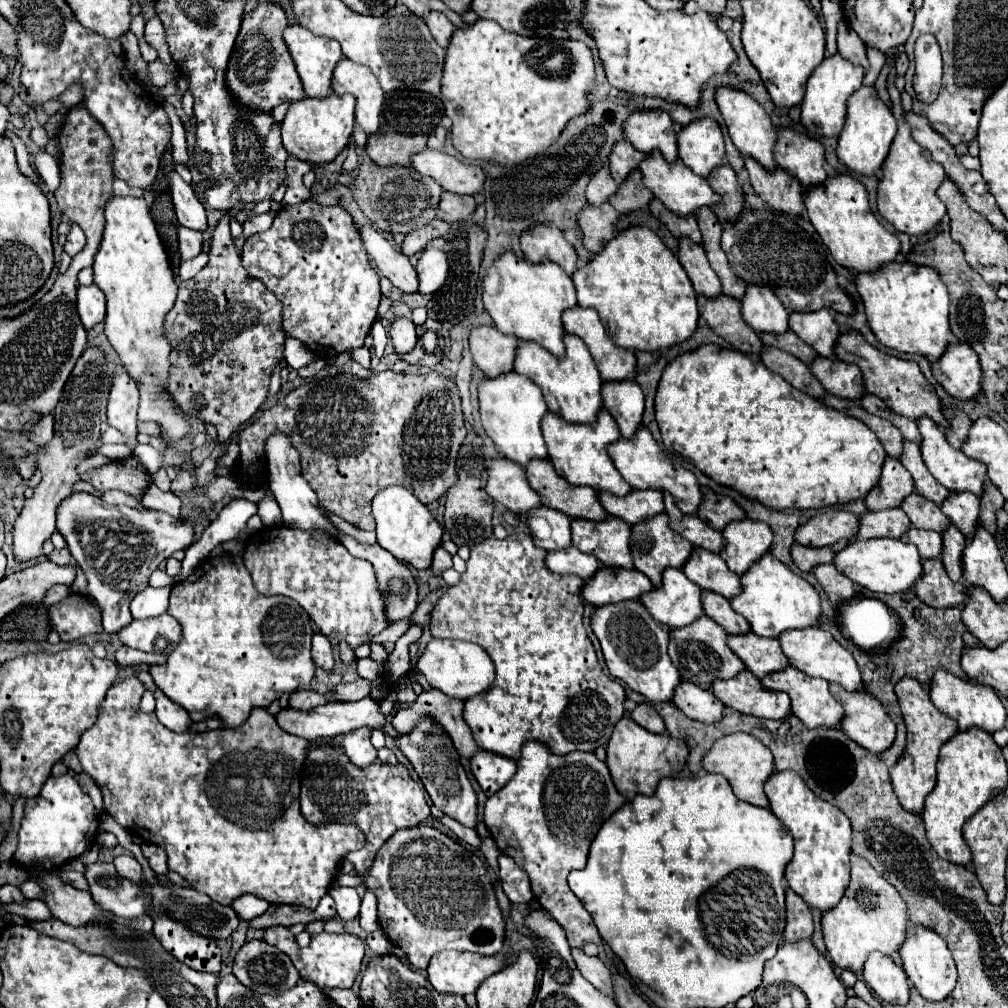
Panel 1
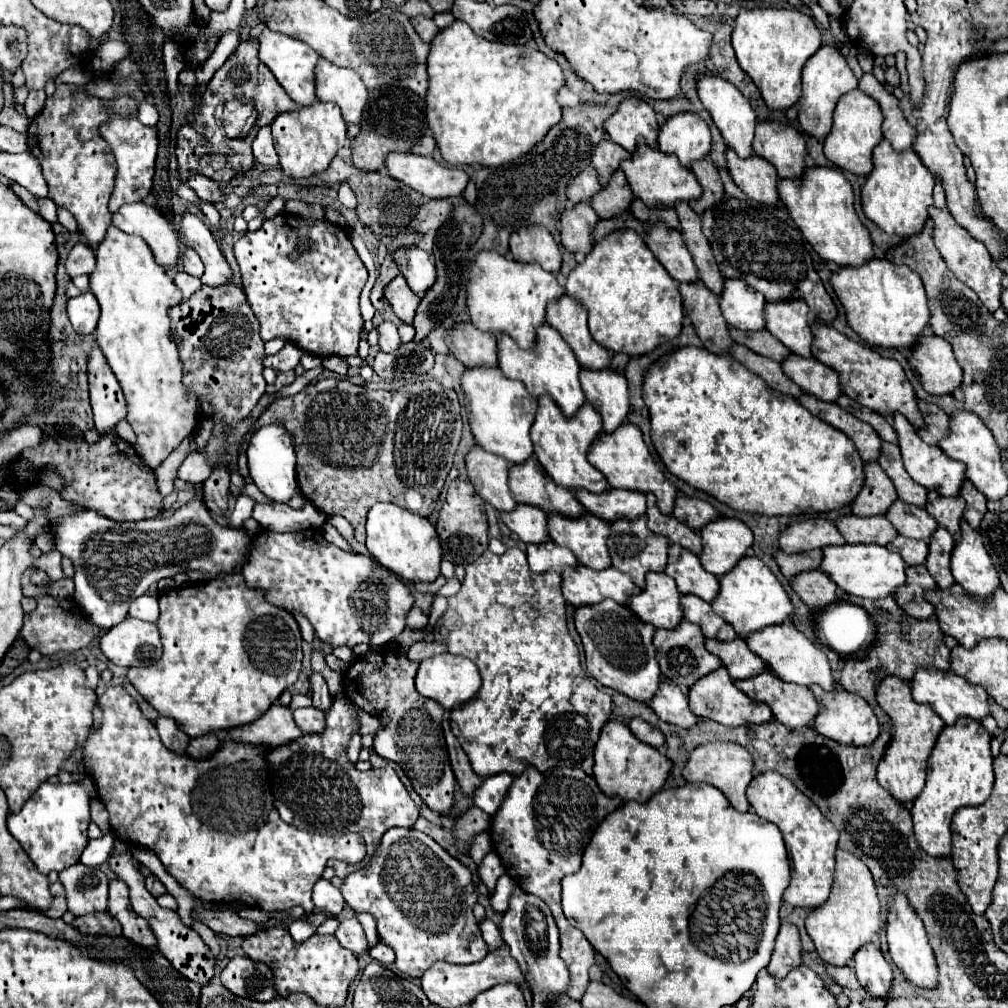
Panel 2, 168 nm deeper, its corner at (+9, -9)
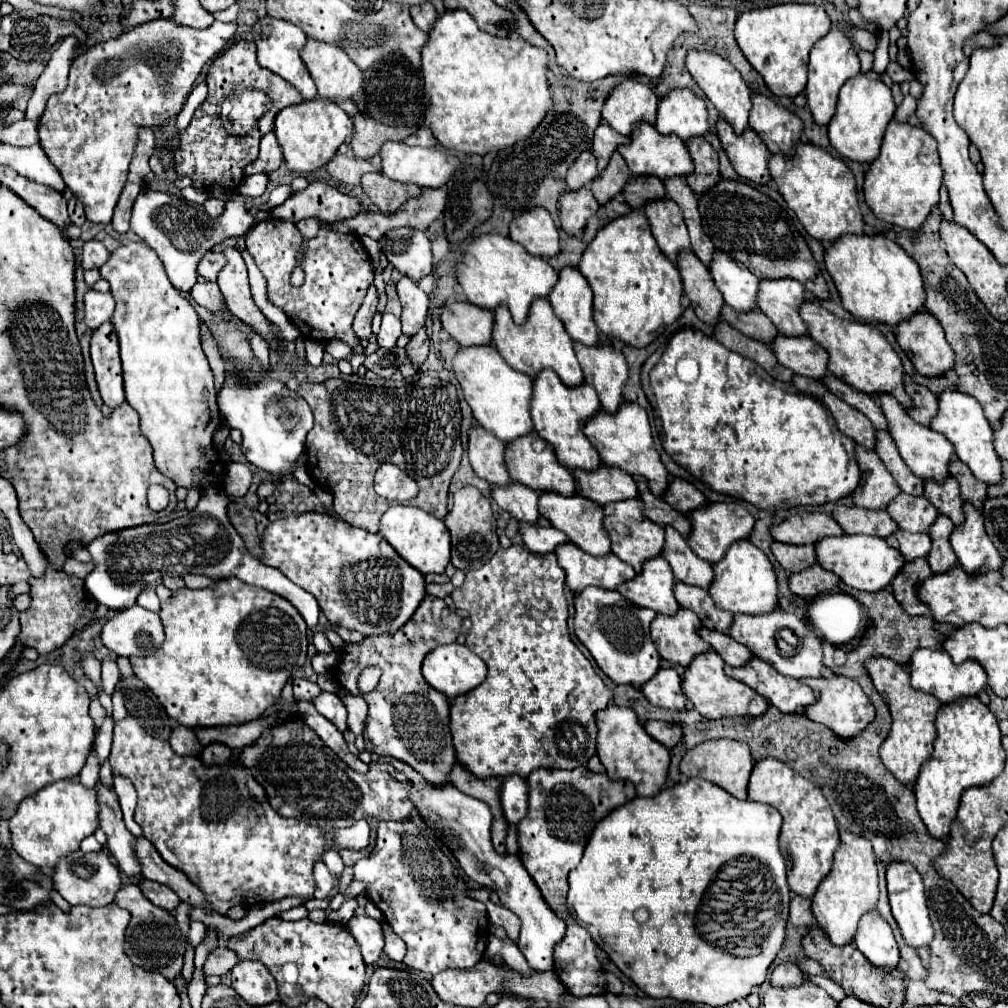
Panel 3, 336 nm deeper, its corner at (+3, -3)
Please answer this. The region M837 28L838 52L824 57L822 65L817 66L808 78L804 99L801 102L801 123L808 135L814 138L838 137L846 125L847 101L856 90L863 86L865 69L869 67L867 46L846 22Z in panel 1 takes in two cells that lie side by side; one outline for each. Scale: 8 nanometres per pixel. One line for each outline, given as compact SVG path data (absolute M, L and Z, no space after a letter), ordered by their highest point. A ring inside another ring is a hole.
M841 22L837 26L837 55L846 58L853 64L863 66L863 69L867 69L869 67L867 46L863 44L862 39L848 23Z
M840 55L824 57L822 65L817 66L808 78L804 99L801 102L801 123L808 135L814 138L838 137L846 125L847 101L856 90L863 86L865 69L853 64Z

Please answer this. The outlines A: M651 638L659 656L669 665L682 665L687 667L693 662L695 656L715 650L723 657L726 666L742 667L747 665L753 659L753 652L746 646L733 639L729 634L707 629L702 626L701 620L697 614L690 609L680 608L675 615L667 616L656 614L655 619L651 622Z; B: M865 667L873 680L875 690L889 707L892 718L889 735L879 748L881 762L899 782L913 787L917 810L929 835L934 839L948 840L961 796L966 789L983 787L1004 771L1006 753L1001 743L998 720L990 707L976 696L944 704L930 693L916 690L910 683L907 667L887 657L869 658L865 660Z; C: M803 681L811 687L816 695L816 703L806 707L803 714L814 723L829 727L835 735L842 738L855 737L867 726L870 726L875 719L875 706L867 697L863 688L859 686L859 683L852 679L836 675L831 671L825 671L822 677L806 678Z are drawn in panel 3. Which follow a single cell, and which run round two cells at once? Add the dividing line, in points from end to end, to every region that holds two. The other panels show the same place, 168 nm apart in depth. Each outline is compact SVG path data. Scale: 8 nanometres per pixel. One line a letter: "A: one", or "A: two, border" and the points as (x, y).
A: two, border (701, 625), (697, 629), (698, 634), (712, 649)
B: two, border (944, 704), (935, 715), (936, 737), (932, 752), (920, 766), (913, 786)
C: one

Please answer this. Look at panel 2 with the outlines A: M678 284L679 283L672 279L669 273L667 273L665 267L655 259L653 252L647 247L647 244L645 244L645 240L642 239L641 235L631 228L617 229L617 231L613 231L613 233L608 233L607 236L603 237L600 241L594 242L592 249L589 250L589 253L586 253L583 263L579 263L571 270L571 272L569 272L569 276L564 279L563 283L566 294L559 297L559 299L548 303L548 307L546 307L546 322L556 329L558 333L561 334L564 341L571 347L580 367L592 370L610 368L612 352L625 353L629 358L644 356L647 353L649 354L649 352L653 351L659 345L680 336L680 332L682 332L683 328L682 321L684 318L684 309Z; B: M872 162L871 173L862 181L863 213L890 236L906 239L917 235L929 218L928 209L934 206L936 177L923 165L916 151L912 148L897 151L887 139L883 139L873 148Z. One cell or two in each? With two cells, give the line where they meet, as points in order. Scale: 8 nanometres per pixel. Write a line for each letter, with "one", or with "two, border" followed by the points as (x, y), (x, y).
A: two, border (566, 294), (574, 298), (587, 312), (587, 327), (592, 338), (611, 352)
B: one

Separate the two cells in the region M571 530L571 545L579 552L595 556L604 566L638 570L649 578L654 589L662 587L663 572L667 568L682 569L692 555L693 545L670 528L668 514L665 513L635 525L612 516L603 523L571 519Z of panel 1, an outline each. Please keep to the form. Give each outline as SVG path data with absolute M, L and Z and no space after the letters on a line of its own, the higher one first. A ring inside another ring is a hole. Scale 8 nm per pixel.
M668 514L654 517L654 519L631 525L631 551L634 569L649 578L655 588L662 587L663 572L667 568L682 569L692 555L693 545L670 528Z
M609 516L603 523L571 519L572 546L595 556L601 565L634 569L631 551L632 527L622 519Z

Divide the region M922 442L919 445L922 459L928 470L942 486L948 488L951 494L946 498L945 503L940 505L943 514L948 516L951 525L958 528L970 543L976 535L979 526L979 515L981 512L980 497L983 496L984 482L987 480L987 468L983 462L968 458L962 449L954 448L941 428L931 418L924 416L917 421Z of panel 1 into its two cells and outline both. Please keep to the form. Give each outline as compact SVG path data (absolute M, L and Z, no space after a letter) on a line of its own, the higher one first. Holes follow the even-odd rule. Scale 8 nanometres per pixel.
M927 416L919 418L917 424L922 435L919 448L930 474L950 492L970 492L979 497L983 496L984 482L987 480L986 465L978 460L968 458L962 449L950 445L944 431L931 418L927 418Z
M951 492L940 509L950 518L951 525L962 532L966 543L970 543L979 526L980 497L970 492Z

